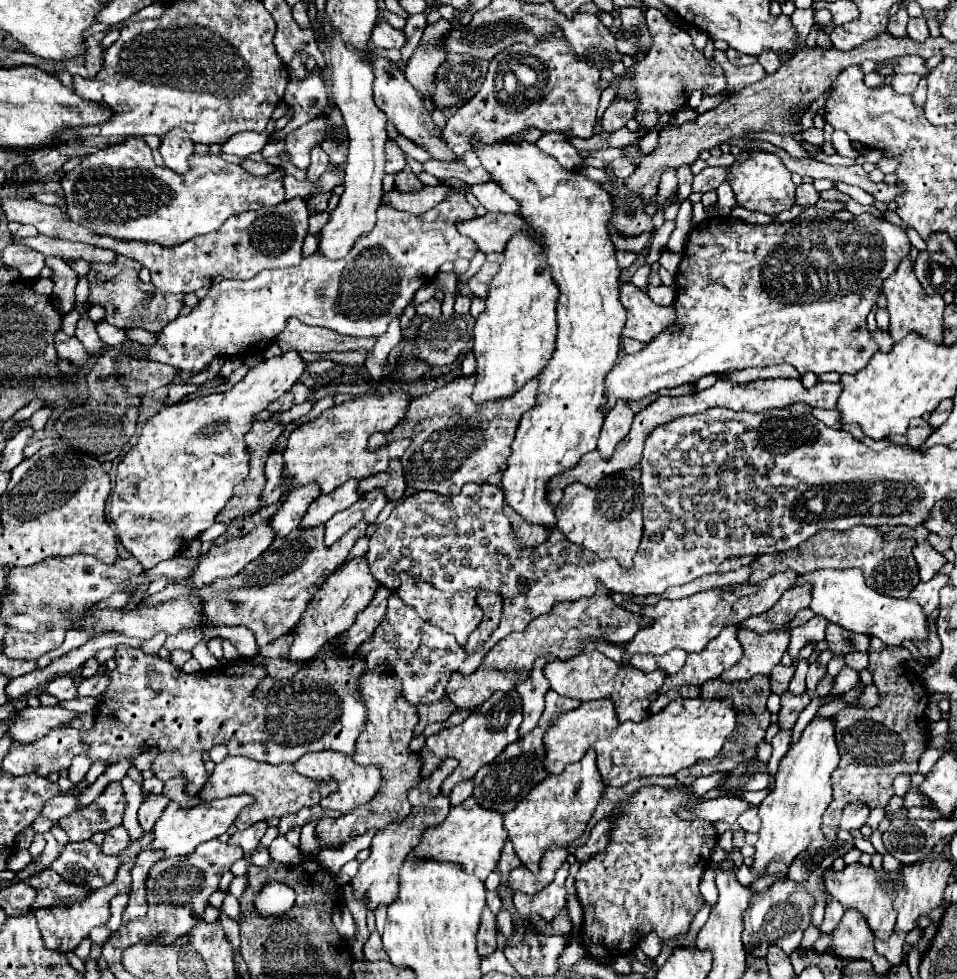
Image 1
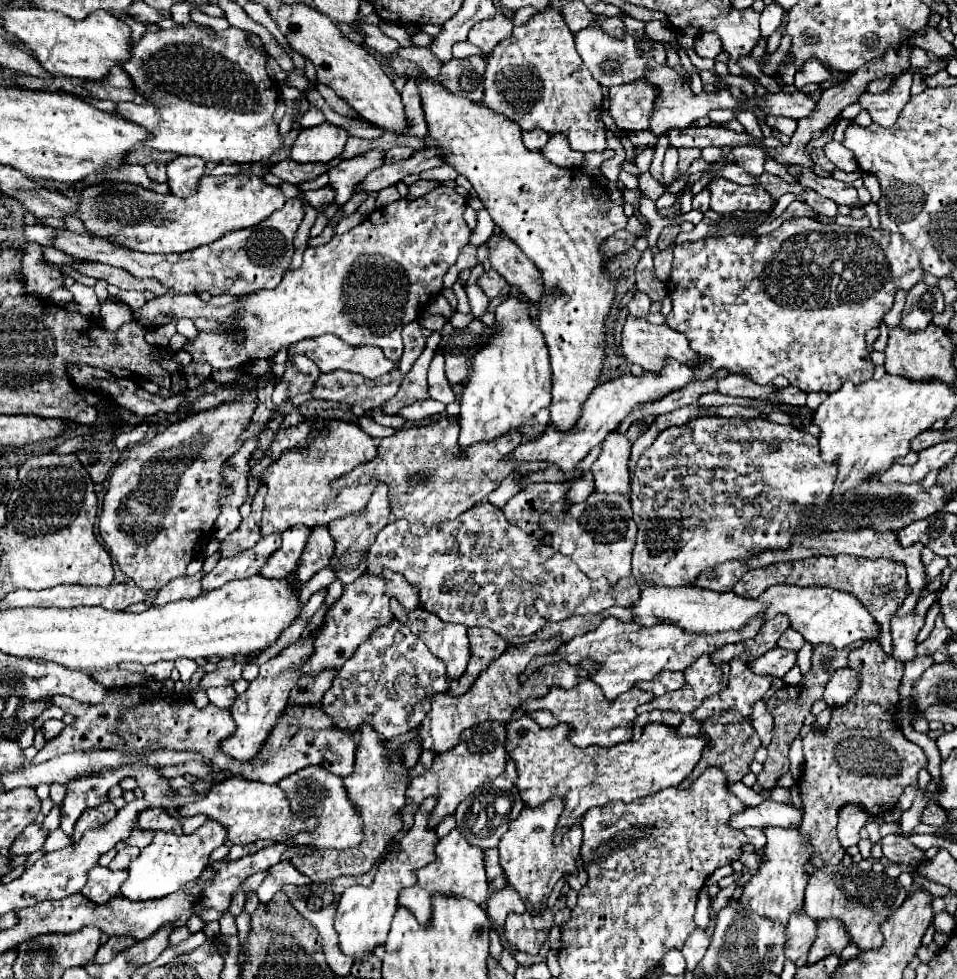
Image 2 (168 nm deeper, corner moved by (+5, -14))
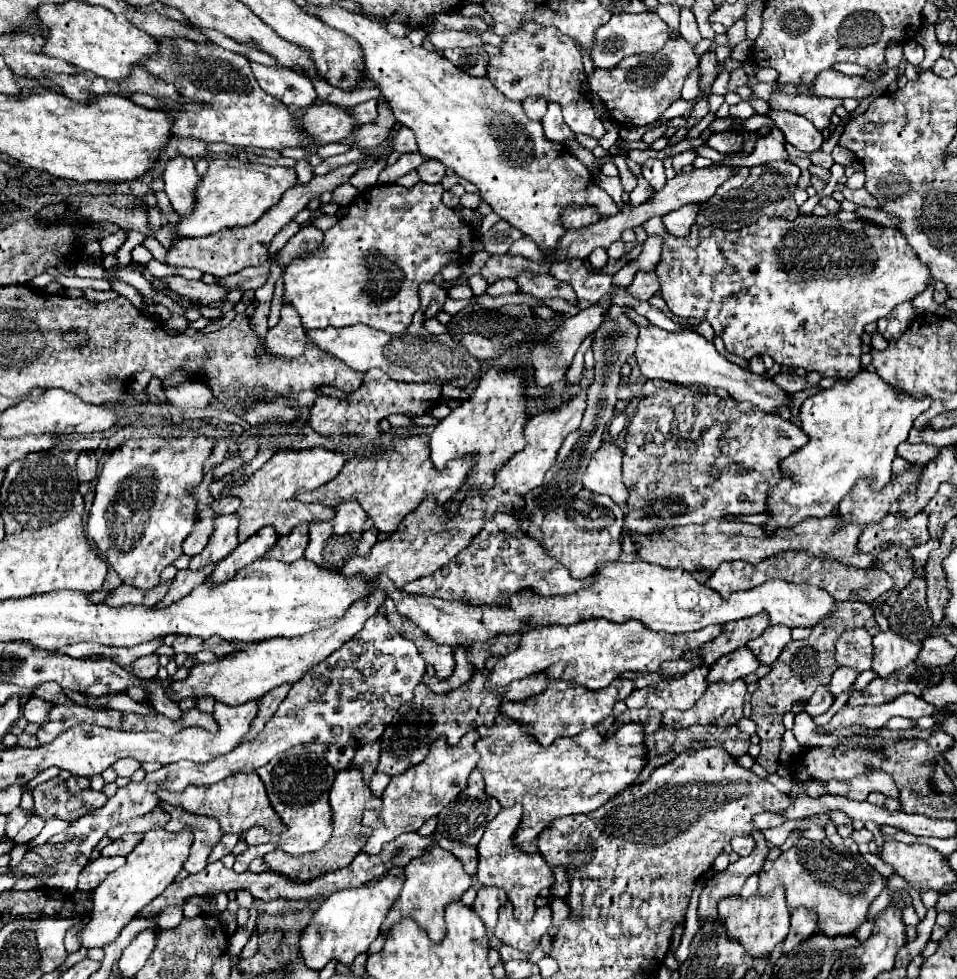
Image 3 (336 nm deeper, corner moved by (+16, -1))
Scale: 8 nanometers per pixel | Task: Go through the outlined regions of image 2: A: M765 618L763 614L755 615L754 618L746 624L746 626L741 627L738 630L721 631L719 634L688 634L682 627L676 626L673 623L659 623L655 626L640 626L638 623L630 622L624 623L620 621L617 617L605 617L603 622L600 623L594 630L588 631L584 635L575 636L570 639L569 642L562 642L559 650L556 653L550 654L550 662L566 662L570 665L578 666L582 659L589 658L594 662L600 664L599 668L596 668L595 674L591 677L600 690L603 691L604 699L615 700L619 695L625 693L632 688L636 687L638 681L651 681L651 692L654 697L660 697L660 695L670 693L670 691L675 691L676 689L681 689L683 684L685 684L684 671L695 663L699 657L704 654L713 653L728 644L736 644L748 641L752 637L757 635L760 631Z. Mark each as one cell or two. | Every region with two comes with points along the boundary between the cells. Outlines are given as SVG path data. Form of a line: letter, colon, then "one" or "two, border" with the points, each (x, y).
A: two, border (683, 672), (663, 669), (650, 680)

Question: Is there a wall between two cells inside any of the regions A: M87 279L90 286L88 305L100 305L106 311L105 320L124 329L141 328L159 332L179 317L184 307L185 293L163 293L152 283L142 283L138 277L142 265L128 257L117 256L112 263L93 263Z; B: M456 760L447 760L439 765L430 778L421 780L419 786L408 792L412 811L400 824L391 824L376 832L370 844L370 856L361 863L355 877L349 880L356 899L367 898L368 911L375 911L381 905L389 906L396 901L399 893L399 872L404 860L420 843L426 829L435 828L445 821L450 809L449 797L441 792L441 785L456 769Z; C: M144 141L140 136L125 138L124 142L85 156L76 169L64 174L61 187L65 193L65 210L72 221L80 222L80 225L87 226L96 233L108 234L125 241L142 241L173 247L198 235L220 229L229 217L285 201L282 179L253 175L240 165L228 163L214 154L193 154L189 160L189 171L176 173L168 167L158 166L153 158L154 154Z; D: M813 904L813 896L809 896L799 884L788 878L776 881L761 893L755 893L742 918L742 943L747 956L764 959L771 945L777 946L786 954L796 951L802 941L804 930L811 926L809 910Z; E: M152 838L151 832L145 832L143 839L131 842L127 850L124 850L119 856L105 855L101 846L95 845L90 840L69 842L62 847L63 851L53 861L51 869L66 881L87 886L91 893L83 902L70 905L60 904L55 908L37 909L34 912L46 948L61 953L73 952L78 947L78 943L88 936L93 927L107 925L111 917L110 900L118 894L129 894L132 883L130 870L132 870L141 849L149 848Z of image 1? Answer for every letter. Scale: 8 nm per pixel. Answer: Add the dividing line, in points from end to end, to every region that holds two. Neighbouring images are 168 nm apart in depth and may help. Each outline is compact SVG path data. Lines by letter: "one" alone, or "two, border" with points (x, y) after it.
A: one
B: one
C: one
D: one
E: two, border (119, 856), (120, 864), (115, 879), (110, 884), (91, 890)

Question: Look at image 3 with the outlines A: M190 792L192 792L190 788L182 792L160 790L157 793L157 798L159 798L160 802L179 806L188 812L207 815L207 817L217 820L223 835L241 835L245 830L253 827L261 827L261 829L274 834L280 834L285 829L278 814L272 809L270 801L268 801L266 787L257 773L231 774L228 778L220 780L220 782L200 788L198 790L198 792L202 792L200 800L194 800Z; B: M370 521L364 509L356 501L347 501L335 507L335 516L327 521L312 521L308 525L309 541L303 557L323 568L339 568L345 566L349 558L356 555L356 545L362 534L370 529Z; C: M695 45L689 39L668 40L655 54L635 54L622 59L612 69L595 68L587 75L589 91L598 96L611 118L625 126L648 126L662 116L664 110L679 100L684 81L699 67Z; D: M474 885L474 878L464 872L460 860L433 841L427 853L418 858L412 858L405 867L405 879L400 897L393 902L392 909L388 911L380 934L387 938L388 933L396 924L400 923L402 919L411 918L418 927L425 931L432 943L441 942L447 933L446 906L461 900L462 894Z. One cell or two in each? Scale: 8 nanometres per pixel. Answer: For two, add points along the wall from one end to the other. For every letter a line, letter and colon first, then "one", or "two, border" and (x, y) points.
A: one
B: one
C: one
D: one

